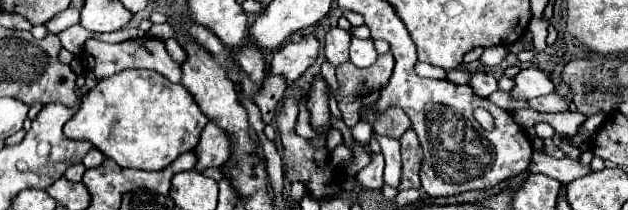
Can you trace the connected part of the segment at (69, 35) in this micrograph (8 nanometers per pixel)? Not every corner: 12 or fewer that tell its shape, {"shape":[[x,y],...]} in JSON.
{"shape":[[79,24],[57,34],[62,47],[81,55],[85,41],[98,34]]}

